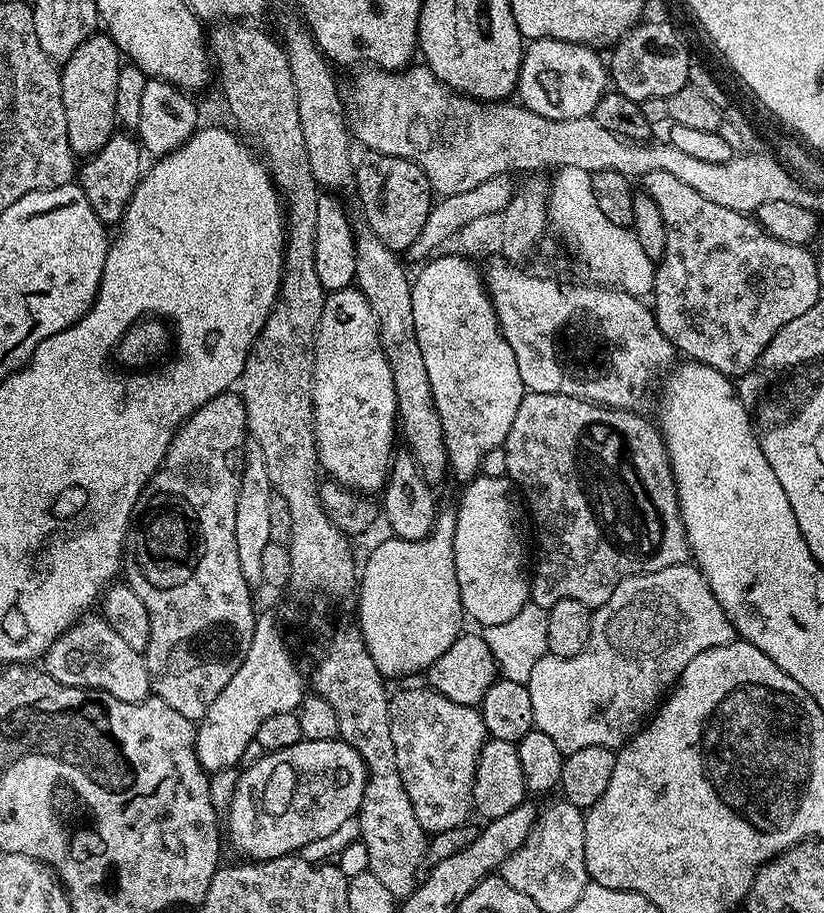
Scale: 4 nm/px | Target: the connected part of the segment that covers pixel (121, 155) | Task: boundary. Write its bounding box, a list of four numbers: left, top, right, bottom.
[78,132,144,226]

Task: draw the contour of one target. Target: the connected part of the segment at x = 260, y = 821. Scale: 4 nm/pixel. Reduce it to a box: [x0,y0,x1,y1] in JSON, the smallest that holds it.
[226,739,368,862]

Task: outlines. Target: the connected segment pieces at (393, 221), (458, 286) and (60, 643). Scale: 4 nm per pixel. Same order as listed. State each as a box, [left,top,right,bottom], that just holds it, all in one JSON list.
[[355,152,434,253],[414,256,526,482],[42,615,152,702]]

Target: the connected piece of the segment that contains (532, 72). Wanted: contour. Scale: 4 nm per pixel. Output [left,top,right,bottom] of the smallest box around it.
[519,39,608,121]

